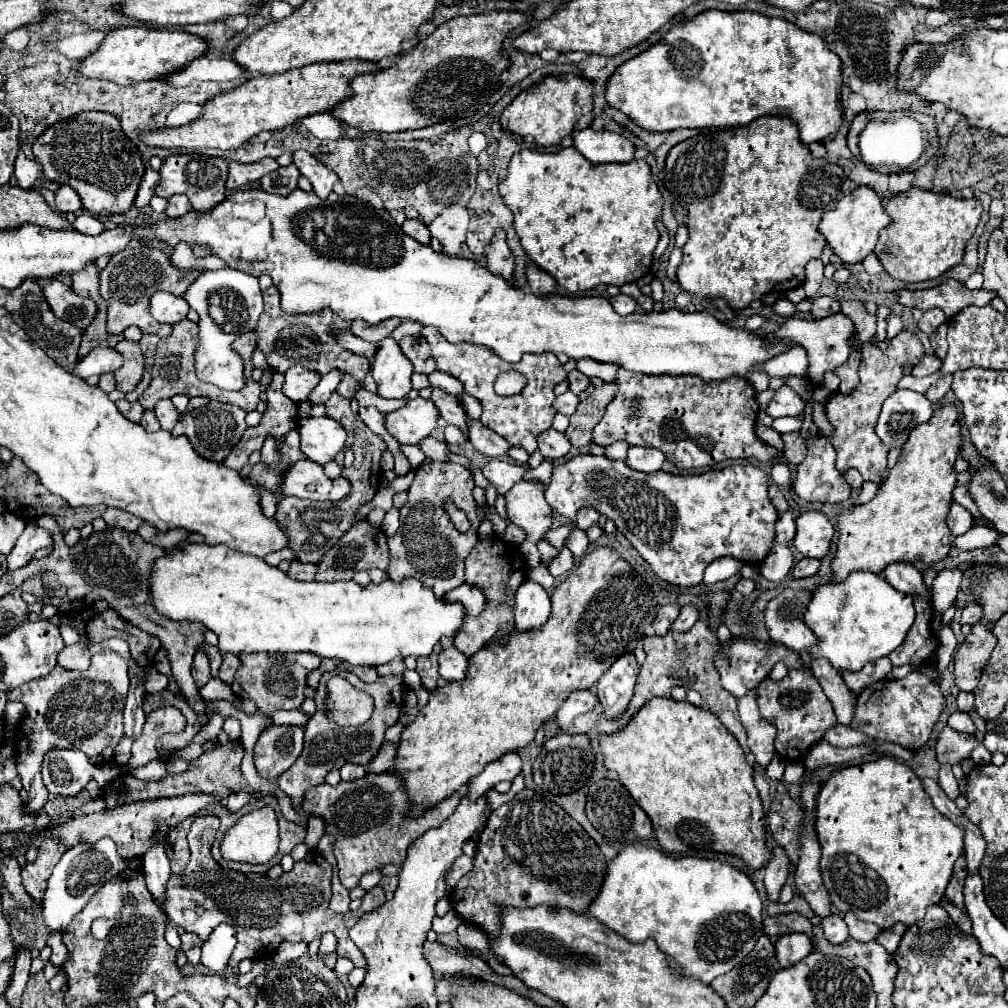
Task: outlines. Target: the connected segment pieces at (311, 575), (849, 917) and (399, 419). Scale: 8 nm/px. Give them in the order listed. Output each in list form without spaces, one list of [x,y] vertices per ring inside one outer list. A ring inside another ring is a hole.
[[[292,561],[290,569],[288,569],[288,575],[298,579],[298,581],[314,581],[316,579],[316,571],[318,571],[318,565],[314,565],[314,563]]]
[[[848,911],[848,913],[844,915],[844,921],[846,921],[848,929],[850,929],[850,937],[854,937],[856,941],[870,941],[870,939],[874,939],[874,937],[882,931],[882,929],[880,929],[878,925],[874,925],[874,923],[860,921],[852,911]]]
[[[416,397],[406,407],[386,415],[386,431],[402,445],[416,445],[428,437],[438,419],[438,409],[430,399]]]

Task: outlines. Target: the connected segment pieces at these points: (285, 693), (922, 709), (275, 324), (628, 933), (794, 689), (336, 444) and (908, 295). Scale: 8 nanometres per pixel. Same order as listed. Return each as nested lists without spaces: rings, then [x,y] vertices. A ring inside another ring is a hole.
[[[240,653],[240,667],[232,683],[232,691],[244,699],[252,699],[262,713],[274,713],[278,709],[300,709],[306,691],[306,677],[320,665],[318,655],[302,653]]]
[[[914,671],[904,679],[894,681],[884,679],[862,689],[856,699],[856,711],[850,727],[866,733],[868,737],[880,741],[892,741],[910,751],[916,751],[930,739],[942,709],[944,709],[944,695],[940,691],[938,681],[930,679],[922,671]]]
[[[272,285],[264,291],[264,311],[260,315],[258,329],[256,329],[258,349],[266,355],[268,365],[280,373],[286,373],[294,365],[302,365],[310,371],[316,371],[318,375],[326,375],[330,369],[342,369],[346,375],[336,389],[346,399],[352,399],[354,393],[360,387],[364,387],[364,375],[370,369],[370,361],[362,359],[362,355],[354,355],[346,351],[344,347],[340,347],[330,327],[332,327],[330,309],[322,309],[318,315],[314,313],[302,313],[302,315],[292,315],[292,317],[286,315],[278,303],[278,289]],[[324,311],[328,311],[328,315],[322,315]]]
[[[628,845],[618,851],[616,859],[608,863],[602,895],[598,895],[594,907],[590,907],[590,915],[632,943],[644,943],[650,937],[656,939],[660,951],[664,951],[684,975],[694,975],[704,983],[734,969],[754,949],[764,933],[762,911],[762,899],[752,879],[742,869],[720,859],[670,857],[646,845]]]
[[[788,671],[788,675],[782,681],[772,681],[766,677],[756,687],[756,701],[760,715],[772,723],[778,731],[774,739],[776,753],[786,763],[800,763],[808,755],[810,747],[822,739],[822,735],[834,727],[838,721],[834,717],[834,709],[830,699],[824,695],[818,681],[812,677],[810,671]]]
[[[302,417],[298,421],[298,433],[302,453],[320,465],[332,461],[348,439],[344,427],[330,417]]]
[[[948,279],[946,283],[926,289],[926,291],[910,291],[910,289],[898,291],[898,301],[902,305],[916,307],[922,311],[940,307],[948,319],[968,305],[978,305],[978,307],[988,305],[994,297],[996,297],[994,291],[986,291],[986,289],[970,291],[964,283],[956,279]]]

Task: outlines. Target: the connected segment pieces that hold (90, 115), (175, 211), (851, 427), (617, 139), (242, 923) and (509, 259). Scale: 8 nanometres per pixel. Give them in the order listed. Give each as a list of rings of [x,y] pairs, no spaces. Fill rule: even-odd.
[[[84,111],[78,113],[66,121],[60,121],[52,125],[46,133],[42,133],[34,145],[32,145],[36,161],[42,165],[42,173],[48,181],[54,181],[58,185],[70,185],[80,201],[82,207],[92,213],[92,215],[114,215],[114,213],[126,213],[134,205],[138,185],[144,175],[144,163],[142,157],[136,149],[136,145],[122,133],[118,119],[110,113],[100,113],[100,111]]]
[[[172,195],[172,197],[168,199],[168,209],[166,209],[168,217],[182,217],[182,215],[186,215],[186,213],[190,213],[190,211],[192,211],[192,203],[190,203],[190,199],[188,199],[186,195]]]
[[[900,331],[894,339],[888,341],[888,349],[872,347],[870,343],[864,343],[862,349],[862,365],[860,365],[860,383],[850,393],[834,391],[826,405],[826,417],[832,423],[834,431],[828,435],[828,441],[836,449],[836,469],[844,473],[846,469],[854,467],[862,473],[864,481],[876,481],[880,483],[884,477],[884,471],[888,467],[888,447],[878,439],[874,433],[874,425],[880,415],[880,407],[886,401],[888,395],[892,395],[904,377],[904,365],[914,367],[924,357],[924,347],[914,331]]]
[[[584,129],[574,135],[574,147],[590,161],[590,163],[630,163],[634,161],[634,143],[618,135],[614,131],[594,131]]]
[[[200,815],[192,821],[188,839],[190,839],[190,863],[182,875],[170,875],[170,881],[164,891],[164,911],[174,925],[184,927],[190,933],[196,933],[200,939],[206,939],[218,923],[230,923],[238,931],[238,945],[228,965],[238,967],[242,959],[260,959],[270,957],[284,941],[306,941],[318,939],[324,931],[332,931],[338,937],[338,955],[352,959],[356,967],[366,967],[362,951],[348,937],[348,929],[360,919],[364,912],[376,909],[386,901],[384,889],[376,885],[364,897],[357,911],[332,913],[330,903],[330,881],[332,867],[326,863],[302,859],[294,863],[290,873],[282,873],[278,879],[258,873],[240,873],[232,869],[222,869],[216,859],[210,855],[212,839],[216,837],[220,819],[216,815]]]
[[[498,233],[494,237],[494,243],[490,243],[490,247],[486,247],[486,263],[492,273],[498,273],[506,281],[512,281],[514,257],[510,255],[510,249],[508,249],[502,233]]]

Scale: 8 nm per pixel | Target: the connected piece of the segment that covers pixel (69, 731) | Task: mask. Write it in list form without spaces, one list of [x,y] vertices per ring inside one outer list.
[[[104,651],[92,657],[86,671],[66,671],[56,665],[50,675],[8,691],[10,701],[22,701],[26,705],[26,715],[16,729],[16,768],[23,788],[28,791],[24,805],[28,815],[40,811],[48,799],[40,765],[50,747],[78,747],[94,765],[112,761],[114,747],[124,733],[122,707],[128,691],[126,669],[128,663],[118,653]]]

